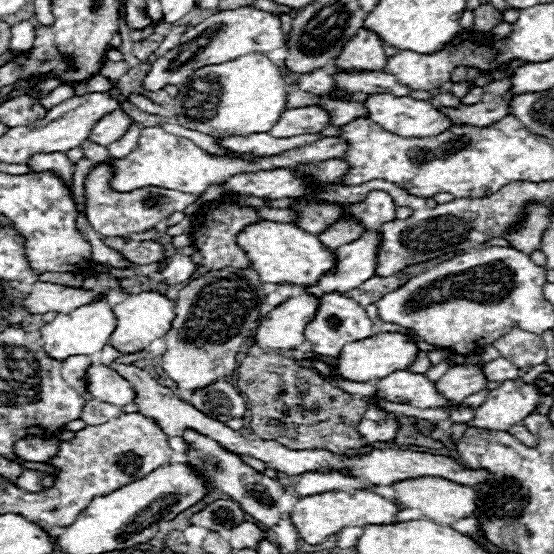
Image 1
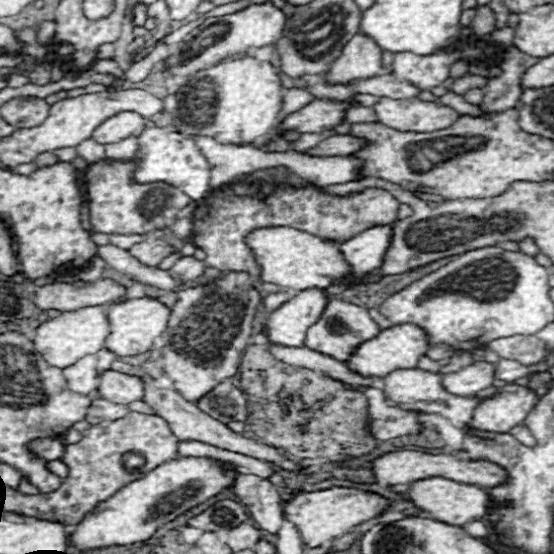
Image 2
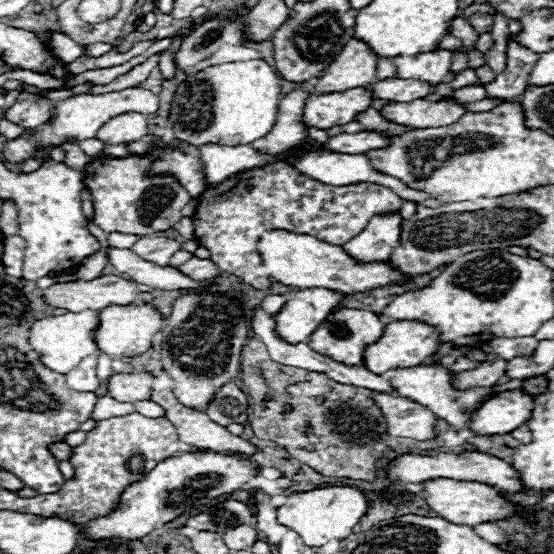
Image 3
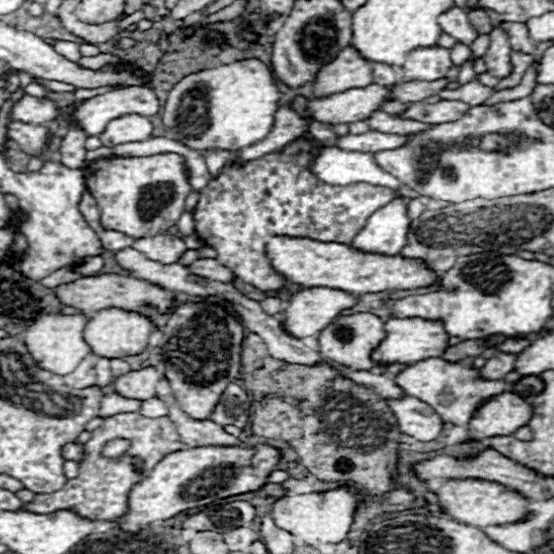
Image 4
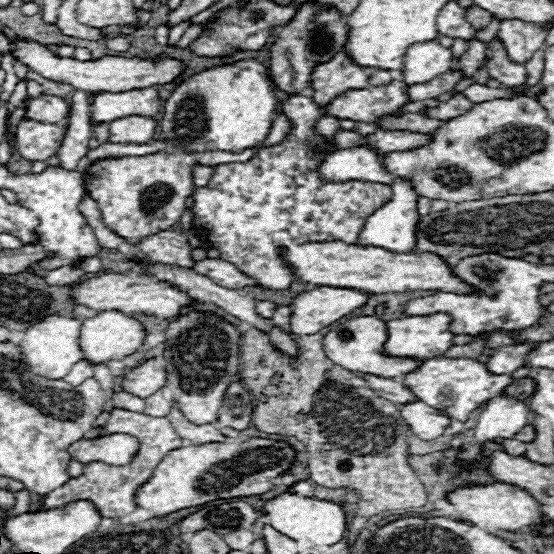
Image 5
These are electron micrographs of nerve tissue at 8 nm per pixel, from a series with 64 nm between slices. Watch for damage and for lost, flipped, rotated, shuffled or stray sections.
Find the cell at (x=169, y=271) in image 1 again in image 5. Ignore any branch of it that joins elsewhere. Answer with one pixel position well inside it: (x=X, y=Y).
(x=225, y=275)

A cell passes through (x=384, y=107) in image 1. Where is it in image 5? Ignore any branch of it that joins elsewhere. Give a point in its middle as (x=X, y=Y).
(x=460, y=103)

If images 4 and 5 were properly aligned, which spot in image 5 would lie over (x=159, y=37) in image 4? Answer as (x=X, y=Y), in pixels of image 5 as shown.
(x=159, y=37)

